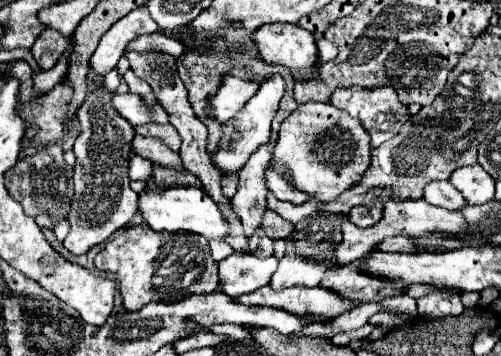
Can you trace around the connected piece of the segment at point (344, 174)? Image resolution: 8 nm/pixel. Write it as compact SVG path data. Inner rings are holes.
M303 103L299 105L279 129L269 167L289 177L289 183L305 193L315 193L319 201L333 201L345 189L355 185L371 165L369 133L359 119L331 103Z

